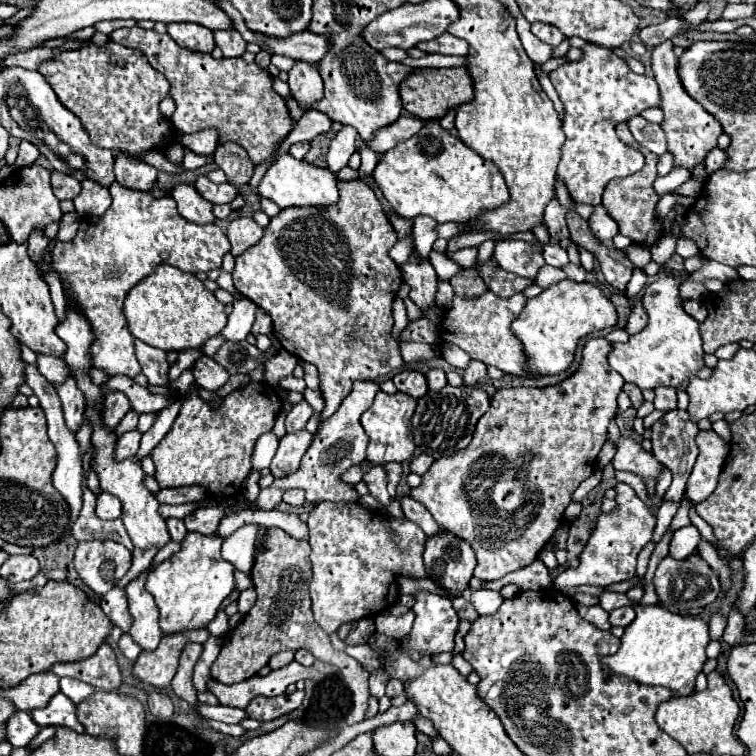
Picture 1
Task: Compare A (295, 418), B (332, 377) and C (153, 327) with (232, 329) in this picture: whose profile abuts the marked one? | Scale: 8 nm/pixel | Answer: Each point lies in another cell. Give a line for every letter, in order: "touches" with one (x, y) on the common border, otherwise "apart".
A: apart
B: touches (251, 301)
C: touches (225, 325)

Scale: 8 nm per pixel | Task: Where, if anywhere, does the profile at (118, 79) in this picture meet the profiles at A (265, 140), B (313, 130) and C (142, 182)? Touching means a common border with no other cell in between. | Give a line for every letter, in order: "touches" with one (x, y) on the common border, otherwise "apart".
A: touches (147, 60)
B: apart
C: touches (127, 154)

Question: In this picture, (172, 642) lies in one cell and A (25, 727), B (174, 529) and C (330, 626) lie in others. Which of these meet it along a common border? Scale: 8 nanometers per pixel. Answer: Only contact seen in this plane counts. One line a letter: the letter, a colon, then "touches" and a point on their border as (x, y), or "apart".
A: apart
B: apart
C: apart

